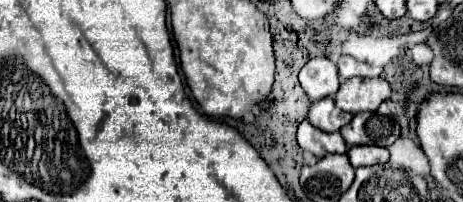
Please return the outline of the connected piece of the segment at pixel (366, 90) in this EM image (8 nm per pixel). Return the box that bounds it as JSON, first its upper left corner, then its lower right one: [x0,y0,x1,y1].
[336,78,390,112]

